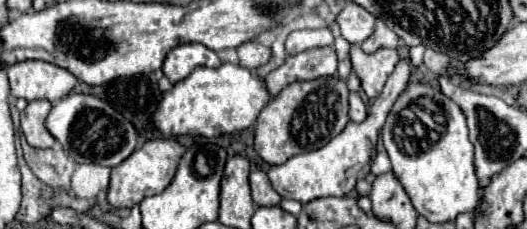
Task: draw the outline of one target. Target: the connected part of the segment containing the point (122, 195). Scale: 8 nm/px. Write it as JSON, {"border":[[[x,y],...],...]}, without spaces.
{"border":[[[173,139],[147,141],[131,157],[127,157],[127,161],[123,161],[123,165],[117,165],[115,169],[111,169],[111,181],[109,181],[109,189],[107,189],[109,205],[115,209],[121,209],[121,207],[131,209],[133,205],[139,205],[145,197],[161,193],[173,181],[175,171],[179,167],[179,157],[183,155],[183,149],[185,147]]]}

